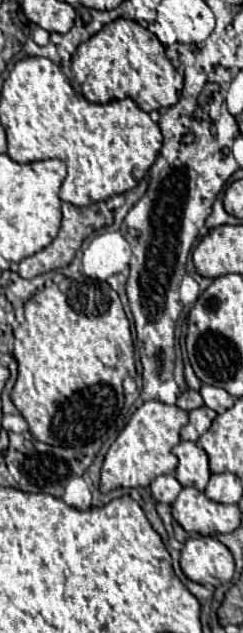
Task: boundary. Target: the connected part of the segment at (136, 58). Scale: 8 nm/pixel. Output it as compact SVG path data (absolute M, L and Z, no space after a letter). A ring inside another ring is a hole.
M117 18L87 42L83 42L71 60L75 80L81 84L81 92L89 102L107 104L109 100L123 100L125 96L145 110L159 110L177 104L181 98L183 76L173 68L165 56L165 48L159 38L133 20Z

